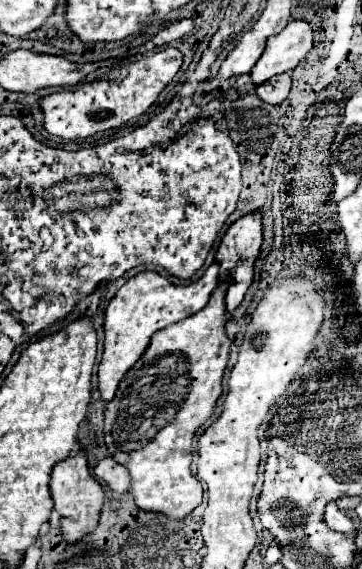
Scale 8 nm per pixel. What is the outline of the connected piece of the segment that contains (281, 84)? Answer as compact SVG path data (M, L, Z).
M282 73L282 75L272 77L270 81L264 81L262 85L258 85L256 93L258 93L258 97L262 101L266 101L270 105L278 105L278 103L282 103L288 97L290 83L292 83L292 79L286 73Z

